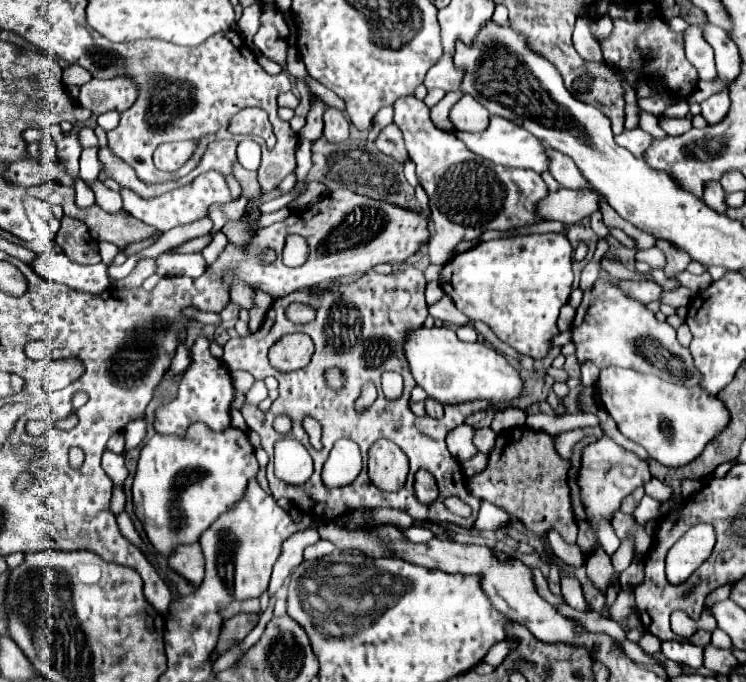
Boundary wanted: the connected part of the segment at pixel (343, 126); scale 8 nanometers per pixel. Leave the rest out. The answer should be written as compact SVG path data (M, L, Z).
M327 108L323 120L325 120L323 136L327 138L327 142L341 144L341 142L345 142L349 138L349 122L347 122L347 118L339 110Z

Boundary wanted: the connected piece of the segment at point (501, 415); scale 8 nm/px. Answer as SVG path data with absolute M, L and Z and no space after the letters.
M509 405L495 415L497 423L492 423L492 429L500 434L509 428L525 426L527 413L517 406Z

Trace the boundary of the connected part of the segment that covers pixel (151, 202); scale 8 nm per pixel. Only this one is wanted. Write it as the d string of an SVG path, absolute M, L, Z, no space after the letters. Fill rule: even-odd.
M217 170L199 174L191 184L181 186L181 188L175 188L175 190L163 194L163 196L157 196L157 198L141 198L139 194L135 194L129 188L121 188L119 194L123 198L123 208L129 214L133 214L135 218L145 220L147 224L155 226L159 232L167 232L169 228L175 228L175 226L181 226L181 224L191 224L195 220L201 220L201 218L209 216L209 206L213 206L213 204L223 206L223 204L229 204L233 200L225 176L221 172L217 172Z

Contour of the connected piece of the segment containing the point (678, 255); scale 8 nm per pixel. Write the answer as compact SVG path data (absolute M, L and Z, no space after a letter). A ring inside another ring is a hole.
M657 240L655 246L657 246L659 250L663 250L663 254L665 254L665 258L667 258L667 264L665 264L665 274L667 274L667 276L673 276L673 274L685 270L687 264L691 262L691 256L687 256L687 252L675 248L675 246L673 246L671 242L667 242L667 240Z

